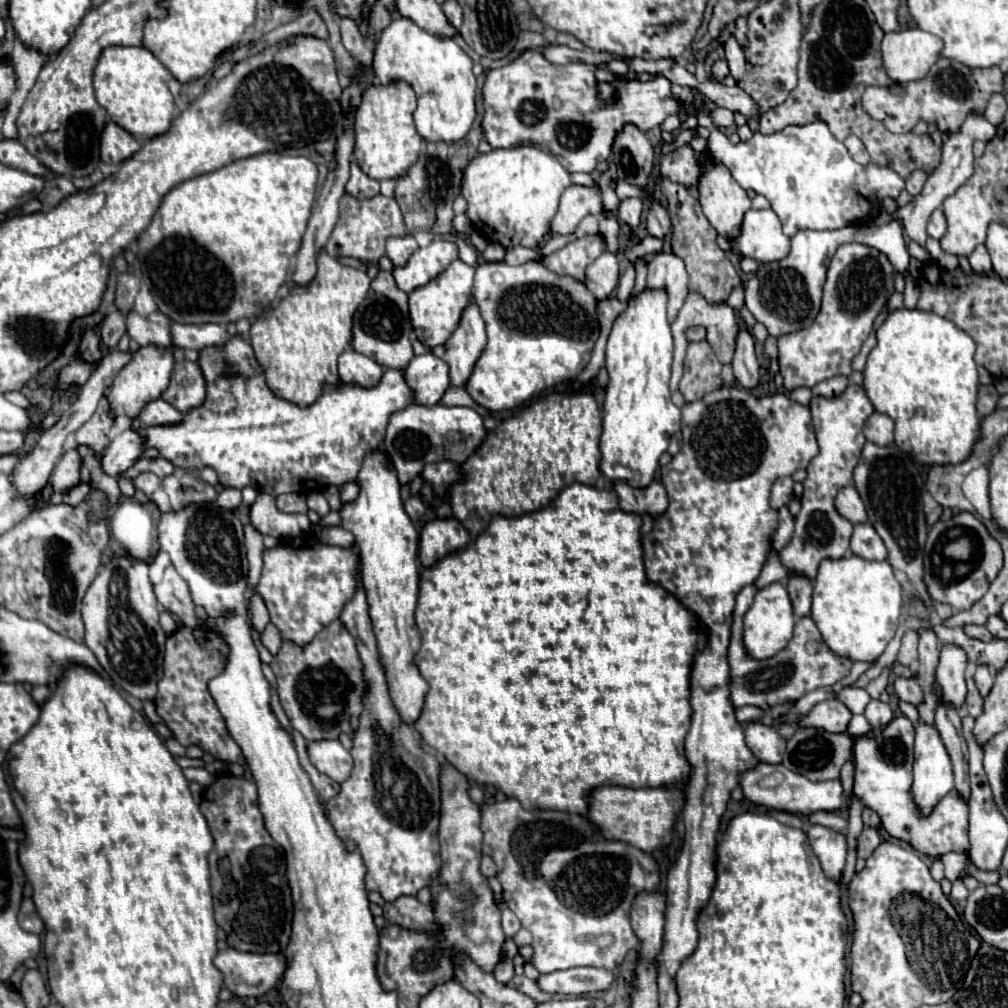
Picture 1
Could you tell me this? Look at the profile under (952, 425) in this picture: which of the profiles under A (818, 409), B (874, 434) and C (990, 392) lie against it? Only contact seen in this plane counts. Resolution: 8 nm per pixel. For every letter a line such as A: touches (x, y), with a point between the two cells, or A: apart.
A: touches (868, 397)
B: touches (892, 420)
C: touches (976, 403)

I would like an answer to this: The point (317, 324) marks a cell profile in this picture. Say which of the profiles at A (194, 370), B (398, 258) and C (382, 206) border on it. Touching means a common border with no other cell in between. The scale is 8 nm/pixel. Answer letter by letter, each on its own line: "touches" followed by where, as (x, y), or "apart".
A: apart
B: apart
C: touches (329, 255)

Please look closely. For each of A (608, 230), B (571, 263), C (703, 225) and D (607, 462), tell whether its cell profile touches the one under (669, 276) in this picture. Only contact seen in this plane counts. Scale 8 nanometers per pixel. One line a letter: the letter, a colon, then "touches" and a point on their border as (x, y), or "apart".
A: apart
B: apart
C: touches (685, 267)
D: touches (666, 301)

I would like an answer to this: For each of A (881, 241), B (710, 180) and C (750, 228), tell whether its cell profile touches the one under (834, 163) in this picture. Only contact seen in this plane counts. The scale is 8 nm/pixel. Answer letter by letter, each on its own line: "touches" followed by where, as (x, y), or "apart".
A: touches (829, 229)
B: touches (730, 174)
C: touches (780, 222)

